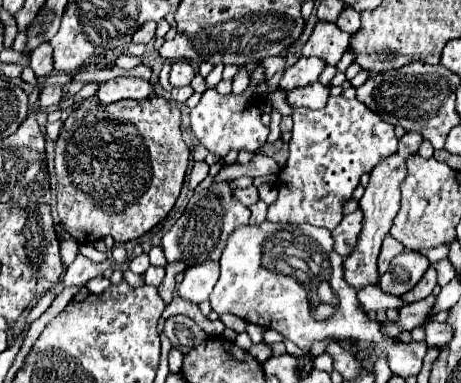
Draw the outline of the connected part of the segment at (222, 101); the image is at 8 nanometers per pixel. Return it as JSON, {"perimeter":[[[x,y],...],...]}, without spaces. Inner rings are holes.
{"perimeter":[[[257,65],[257,69],[251,71],[249,87],[243,93],[219,95],[215,89],[207,89],[203,93],[199,105],[191,109],[191,113],[189,113],[191,129],[193,129],[195,137],[201,141],[201,145],[205,145],[213,155],[225,157],[231,149],[235,149],[235,151],[245,149],[245,151],[257,153],[259,147],[265,145],[269,127],[265,127],[261,123],[261,101],[259,101],[259,93],[257,93],[257,87],[261,83],[265,83],[265,69],[261,65]]]}

